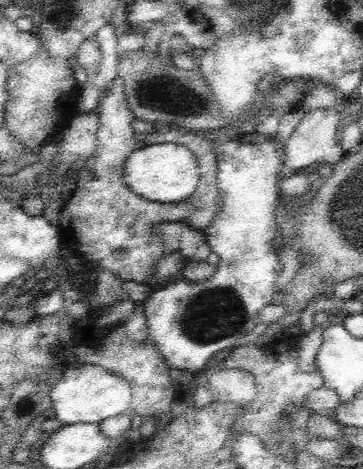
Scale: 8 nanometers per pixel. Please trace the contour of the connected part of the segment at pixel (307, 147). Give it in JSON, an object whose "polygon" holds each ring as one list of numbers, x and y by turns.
{"polygon":[[338,104,332,108,304,111,304,116,302,116,302,119,298,122,286,142,283,165,298,170,298,168,314,164,314,162,336,164,345,153,336,140,336,131,340,128,341,117,343,117,343,114,340,114,340,106]]}

